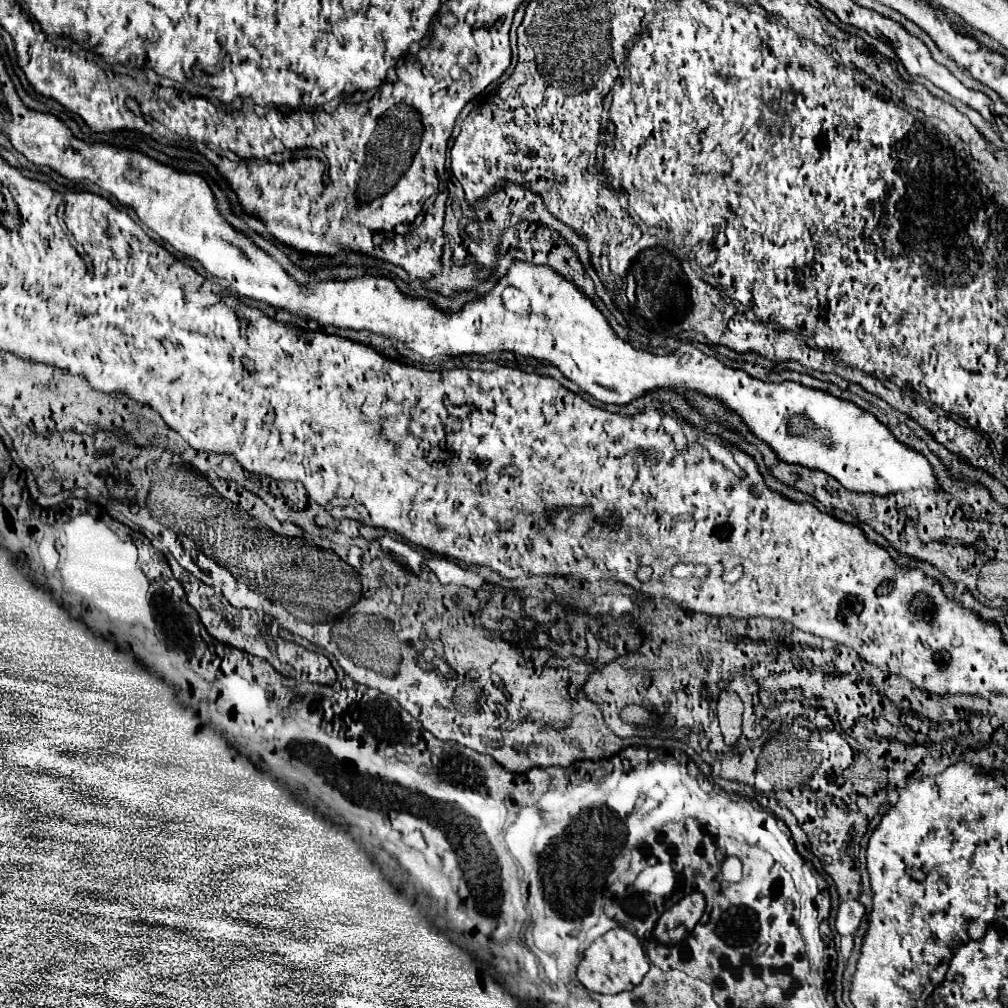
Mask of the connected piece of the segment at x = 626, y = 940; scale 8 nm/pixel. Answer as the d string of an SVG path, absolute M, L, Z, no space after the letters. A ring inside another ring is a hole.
M614 927L586 949L584 959L578 965L576 975L588 991L614 995L614 993L622 993L622 991L632 989L632 985L636 987L644 979L648 969L650 969L650 965L648 965L648 959L646 959L646 953L644 953L640 939L632 931L628 931L626 927ZM620 967L622 967L622 973L620 973ZM624 973L628 975L628 979L620 979L620 975L624 975Z

